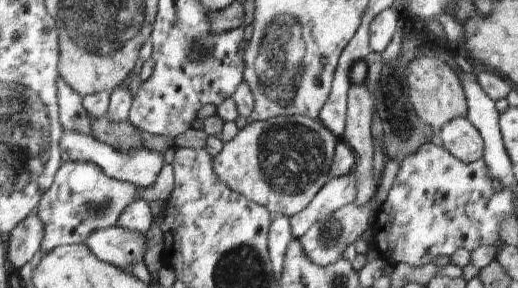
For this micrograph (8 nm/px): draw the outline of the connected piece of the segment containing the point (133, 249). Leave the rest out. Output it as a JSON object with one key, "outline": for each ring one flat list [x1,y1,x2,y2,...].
{"outline":[[117,225,92,232,84,244,103,262,126,270,133,263,141,263,147,252,145,235]]}

